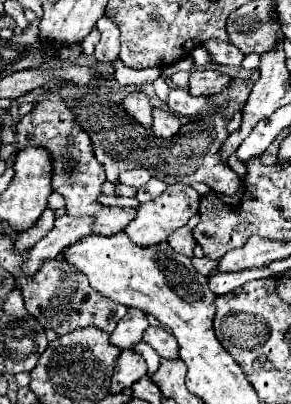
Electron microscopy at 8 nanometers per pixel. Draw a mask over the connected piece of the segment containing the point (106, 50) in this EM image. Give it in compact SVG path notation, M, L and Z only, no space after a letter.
M107 16L97 22L97 28L101 32L101 40L95 48L95 60L113 64L119 58L119 28L115 28Z

